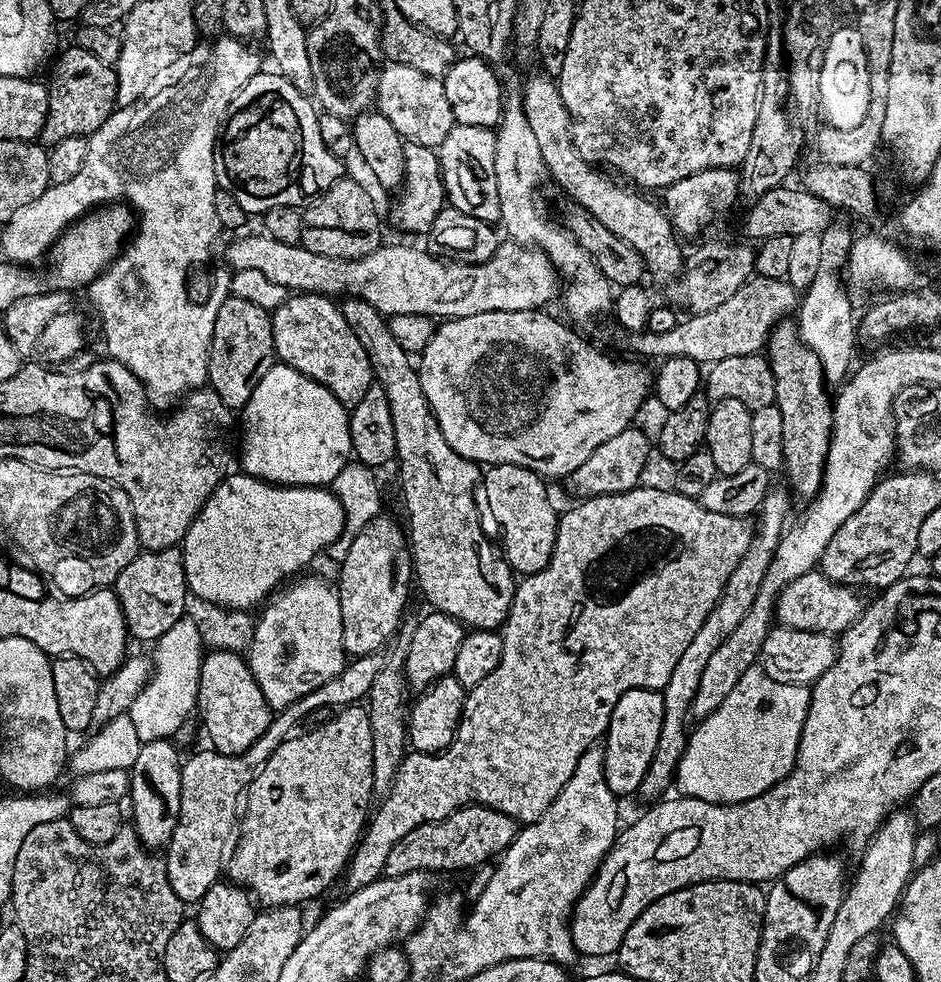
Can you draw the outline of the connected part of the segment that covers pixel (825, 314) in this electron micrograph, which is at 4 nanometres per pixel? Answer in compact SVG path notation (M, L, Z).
M833 226L826 229L819 237L820 261L816 267L816 277L803 293L798 306L800 337L806 342L806 346L810 346L818 354L824 367L825 381L840 382L849 375L853 367L852 355L856 352L856 332L858 336L858 312L856 316L855 310L852 309L852 300L848 297L849 289L842 279L848 255L852 250L854 232L848 228Z

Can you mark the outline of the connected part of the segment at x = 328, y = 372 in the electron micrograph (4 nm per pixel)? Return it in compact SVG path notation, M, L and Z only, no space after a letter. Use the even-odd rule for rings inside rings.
M292 294L285 298L271 313L272 341L276 347L274 356L279 363L289 364L304 376L326 386L340 404L351 406L360 401L362 394L366 394L366 390L374 382L374 377L366 350L362 350L362 342L358 342L354 330L350 330L343 311L332 304L335 303L329 297L319 294Z

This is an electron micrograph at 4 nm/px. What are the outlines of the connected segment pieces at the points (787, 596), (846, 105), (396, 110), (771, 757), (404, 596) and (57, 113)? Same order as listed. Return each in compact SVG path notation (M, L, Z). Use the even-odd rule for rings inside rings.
M813 570L794 578L781 590L776 597L774 620L777 625L794 630L842 634L864 613L866 600L860 596L863 595L852 585L839 584L824 572Z
M841 25L825 43L820 72L819 117L829 128L854 129L866 118L870 106L870 70L863 34L858 27Z
M391 62L385 63L379 73L375 103L378 111L390 118L390 126L394 126L394 130L398 130L400 137L407 143L439 150L454 123L443 79L439 76L427 76L422 74L422 70L413 70L410 66Z
M754 666L742 674L738 686L726 694L725 700L710 715L703 717L689 735L688 748L682 754L676 767L675 787L683 795L693 796L715 804L737 804L754 798L768 788L775 788L778 781L784 779L796 765L796 751L800 745L802 726L812 697L807 684L783 684L774 682L764 672L763 667ZM736 772L744 772L748 780L754 780L752 788L737 788Z
M379 514L359 533L347 541L348 549L339 561L340 617L344 651L349 657L371 656L396 628L404 603L408 600L408 583L414 580L412 554L406 532L385 514Z
M69 46L64 53L55 57L52 68L52 81L47 81L48 109L46 122L42 126L38 140L45 146L62 142L62 138L91 136L116 111L116 70L115 67L82 50Z

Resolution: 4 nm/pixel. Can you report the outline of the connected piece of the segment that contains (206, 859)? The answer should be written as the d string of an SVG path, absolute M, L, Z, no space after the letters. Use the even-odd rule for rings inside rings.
M215 750L207 751L196 752L189 760L185 759L181 763L182 806L180 807L180 817L174 826L174 834L166 845L166 851L163 853L170 886L174 890L174 894L178 894L178 898L188 906L199 904L201 898L206 894L206 890L210 890L210 886L214 886L221 879L222 861L226 856L224 843L227 842L228 835L230 835L230 840L237 827L238 809L241 807L242 797L254 775L251 755L223 756L221 752Z

